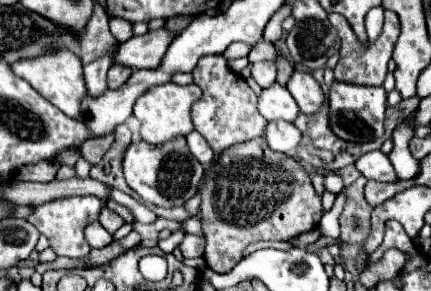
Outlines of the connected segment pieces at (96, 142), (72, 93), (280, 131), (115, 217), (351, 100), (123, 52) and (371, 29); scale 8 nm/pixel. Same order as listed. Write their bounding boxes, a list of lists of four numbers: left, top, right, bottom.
[[80,133,114,165],[12,51,88,119],[266,121,300,153],[100,207,124,233],[328,81,386,143],[112,29,174,69],[365,7,384,42]]

